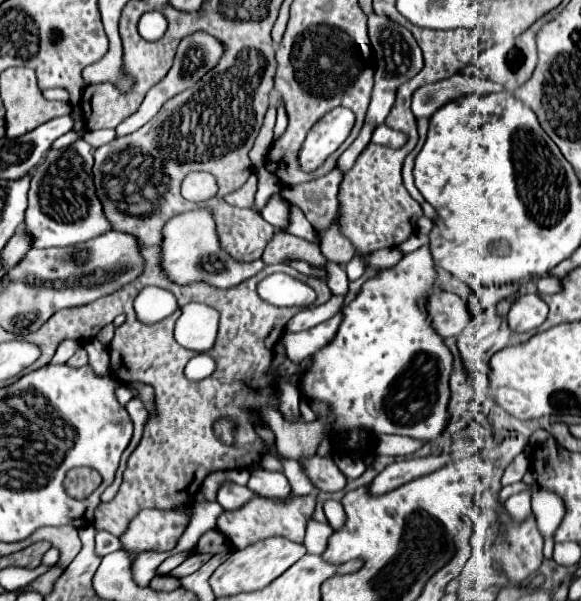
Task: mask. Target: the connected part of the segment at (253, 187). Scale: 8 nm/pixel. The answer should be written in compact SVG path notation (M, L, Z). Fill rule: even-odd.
M253 173L251 177L249 177L249 181L241 187L241 189L237 189L235 193L231 193L231 195L227 195L225 199L233 199L233 201L237 201L237 203L233 203L233 205L245 205L245 207L253 207L253 199L255 199L255 193L257 193L257 175Z

